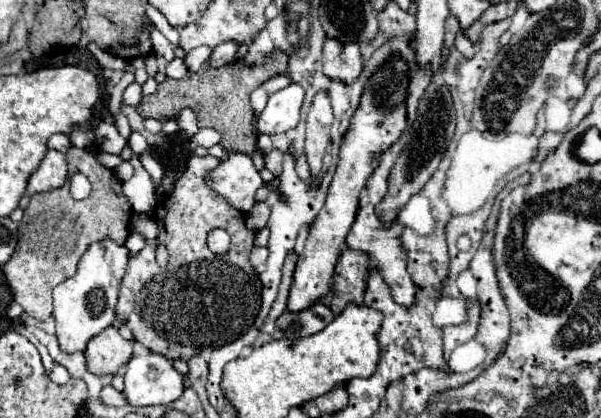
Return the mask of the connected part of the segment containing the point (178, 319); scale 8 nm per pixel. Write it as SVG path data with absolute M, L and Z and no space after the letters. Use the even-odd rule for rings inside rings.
M194 155L190 157L186 171L176 181L174 191L166 201L156 207L156 225L160 229L156 241L146 241L146 247L138 251L126 269L126 275L120 285L120 297L116 305L116 317L128 325L134 339L142 343L148 351L160 353L170 359L190 359L200 353L204 347L222 347L242 333L248 331L254 317L260 311L260 291L262 285L258 281L256 271L252 269L248 255L252 251L254 231L246 229L246 217L238 209L234 209L222 195L210 189L204 181L206 173L212 171L220 161L212 155ZM212 229L224 229L232 237L230 249L224 255L216 255L206 245L206 235ZM158 245L166 245L170 253L168 267L158 267L154 251Z

